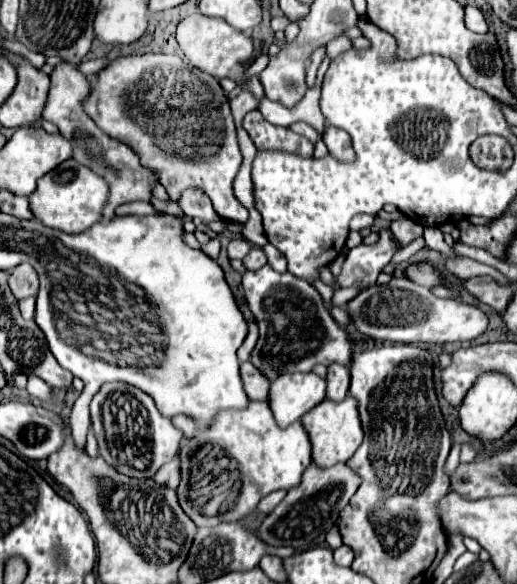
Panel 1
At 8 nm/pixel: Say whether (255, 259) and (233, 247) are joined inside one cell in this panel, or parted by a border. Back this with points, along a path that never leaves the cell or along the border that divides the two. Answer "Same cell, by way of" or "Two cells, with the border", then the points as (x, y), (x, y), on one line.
Two cells, with the border (242, 260), (250, 252), (251, 245)

